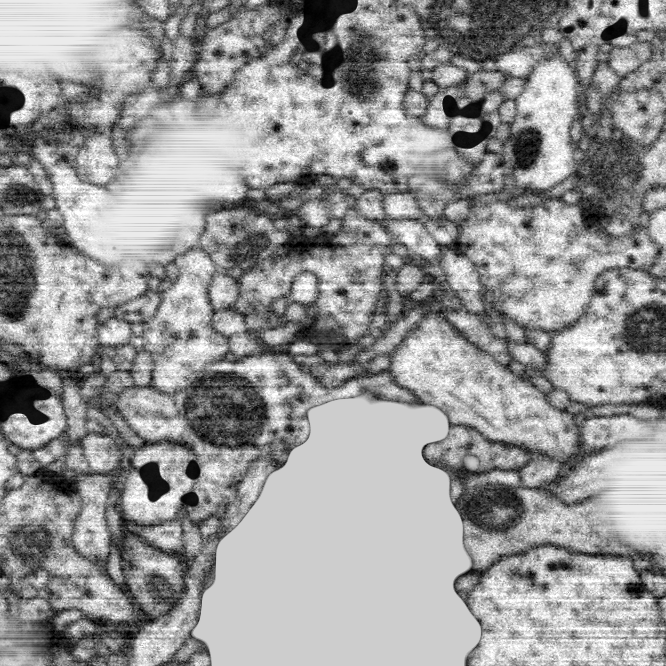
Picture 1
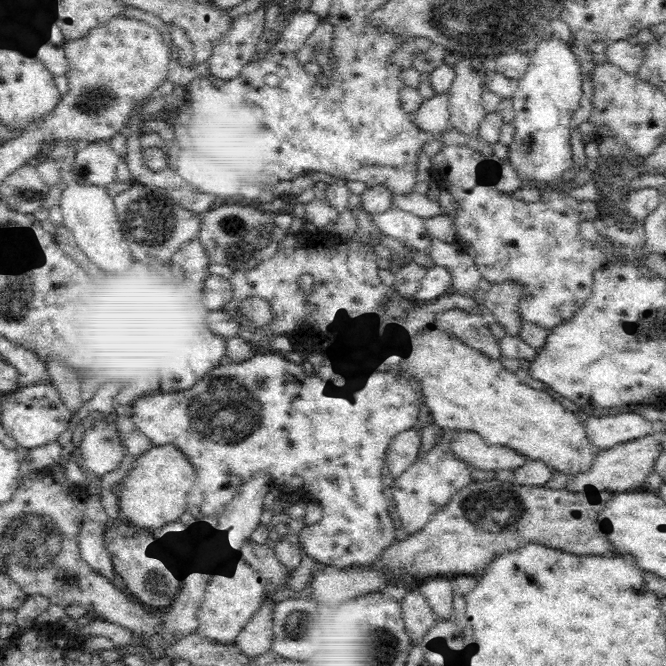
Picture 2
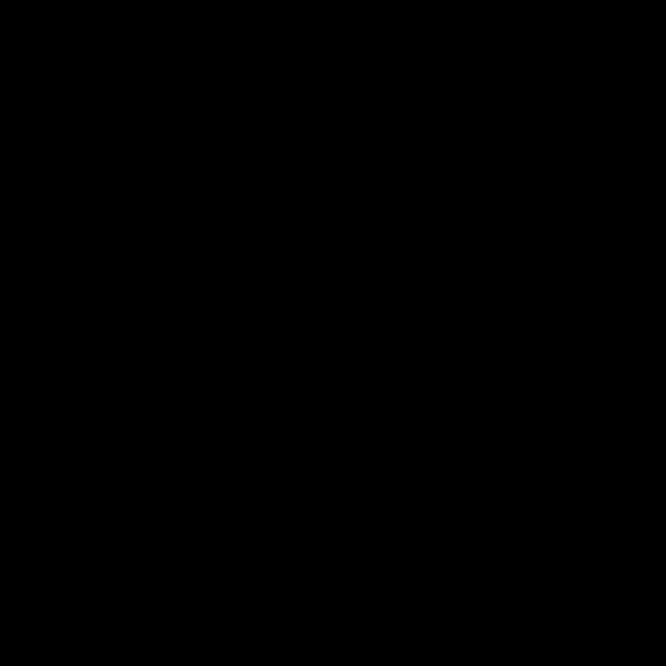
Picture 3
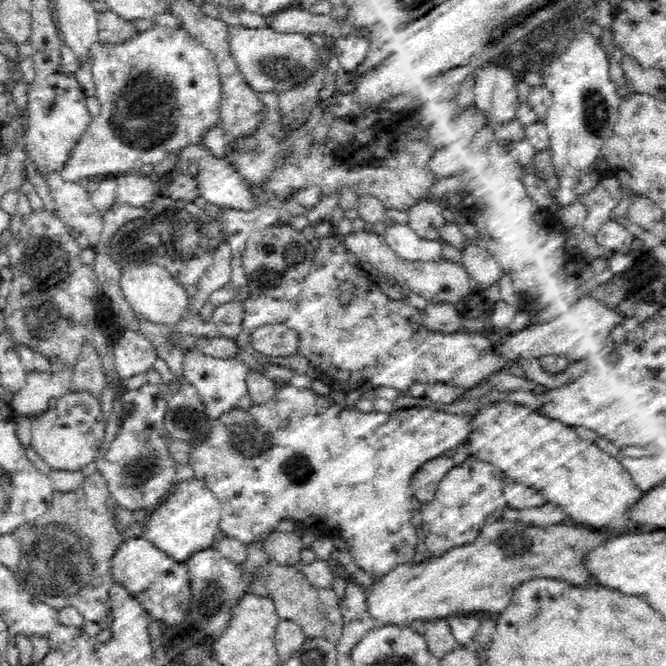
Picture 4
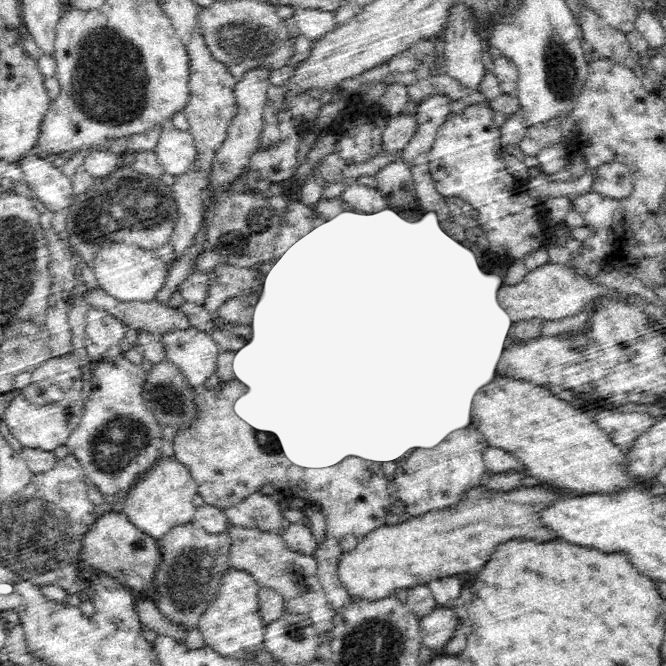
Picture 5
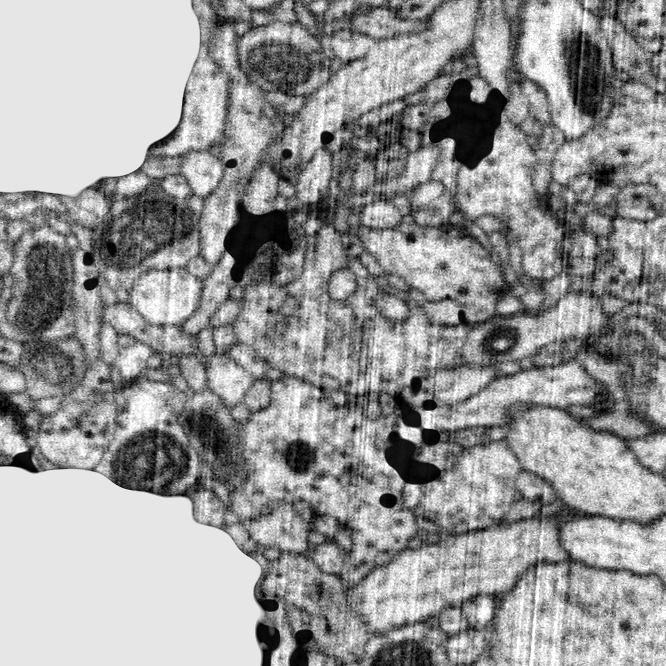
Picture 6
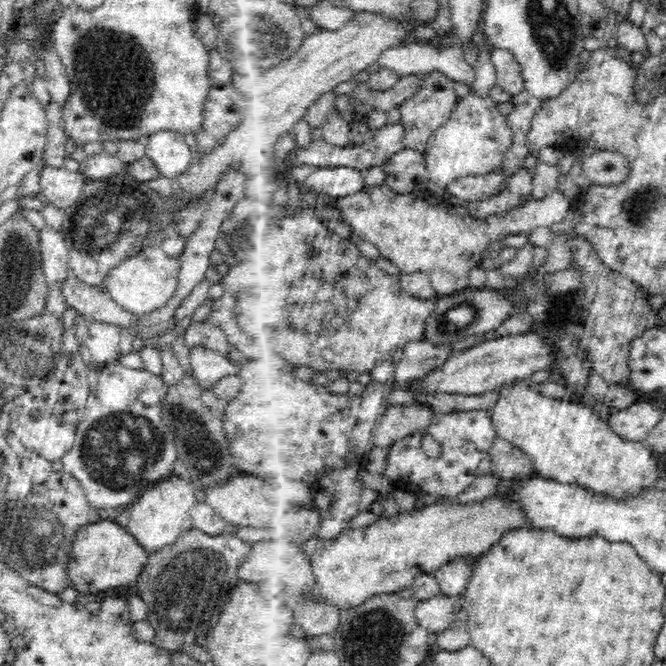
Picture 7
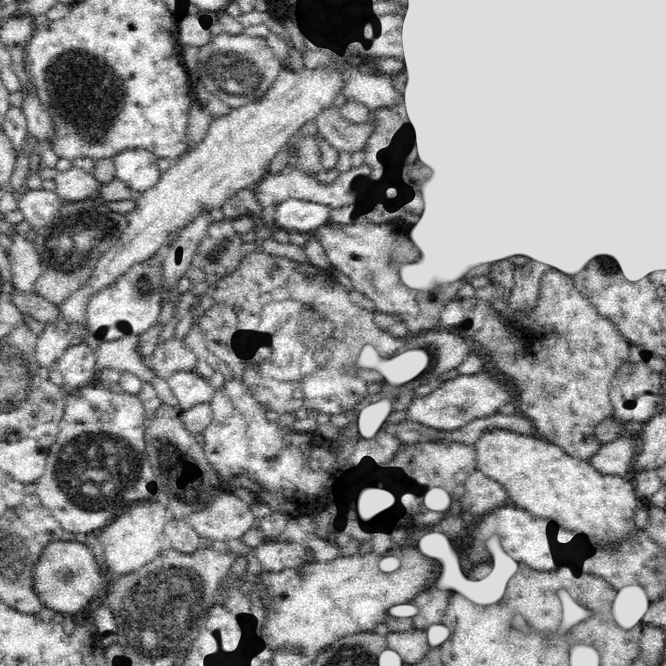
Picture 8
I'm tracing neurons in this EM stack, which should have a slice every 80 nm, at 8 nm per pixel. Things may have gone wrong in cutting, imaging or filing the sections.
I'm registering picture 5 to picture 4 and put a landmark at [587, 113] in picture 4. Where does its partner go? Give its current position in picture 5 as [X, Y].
[556, 83]

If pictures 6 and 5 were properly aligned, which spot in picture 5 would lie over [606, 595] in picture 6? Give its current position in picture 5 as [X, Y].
[577, 571]

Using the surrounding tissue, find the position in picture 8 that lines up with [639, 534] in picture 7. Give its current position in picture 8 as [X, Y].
[613, 567]

